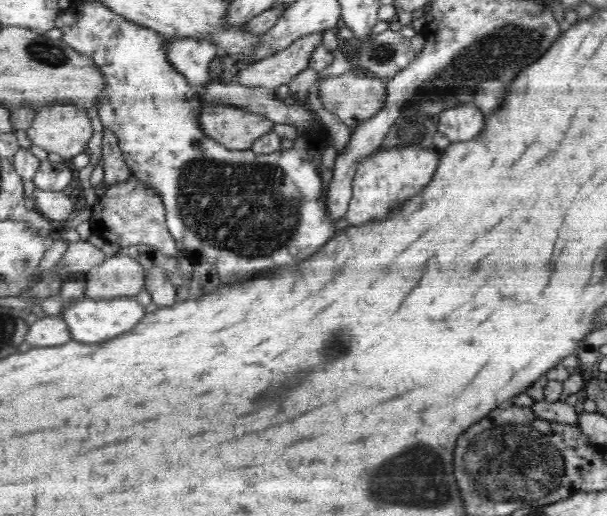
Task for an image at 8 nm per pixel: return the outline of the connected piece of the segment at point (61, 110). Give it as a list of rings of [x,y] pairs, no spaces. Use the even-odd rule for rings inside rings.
[[[57,103],[49,108],[37,109],[33,124],[26,129],[32,144],[38,145],[48,153],[58,153],[64,159],[70,160],[85,151],[87,141],[93,135],[93,126],[86,111],[79,105]]]

